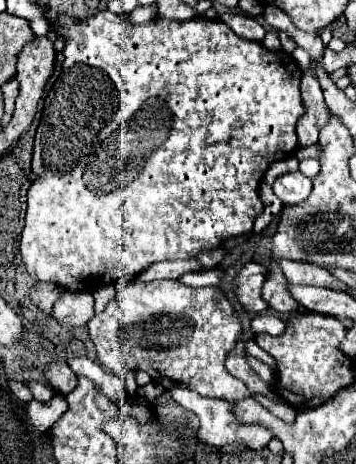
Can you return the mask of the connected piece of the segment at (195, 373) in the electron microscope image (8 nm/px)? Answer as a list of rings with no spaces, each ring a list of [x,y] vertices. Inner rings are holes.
[[[139,278],[125,282],[123,286],[119,286],[117,296],[107,304],[107,308],[101,314],[95,314],[91,324],[87,324],[89,328],[89,338],[95,344],[95,352],[97,352],[97,362],[111,370],[113,374],[117,374],[119,378],[125,378],[125,370],[143,370],[151,376],[153,382],[161,384],[165,390],[171,388],[191,388],[195,392],[199,392],[201,396],[209,396],[209,398],[223,398],[223,400],[243,400],[247,396],[257,398],[259,404],[265,404],[265,408],[277,416],[281,420],[285,420],[287,424],[295,422],[295,414],[297,410],[285,402],[271,402],[261,394],[253,394],[247,390],[247,386],[233,378],[225,364],[223,358],[227,358],[227,354],[234,348],[241,332],[241,324],[233,310],[229,300],[221,294],[219,288],[215,286],[207,286],[207,288],[189,288],[177,280],[153,280],[143,284]]]

